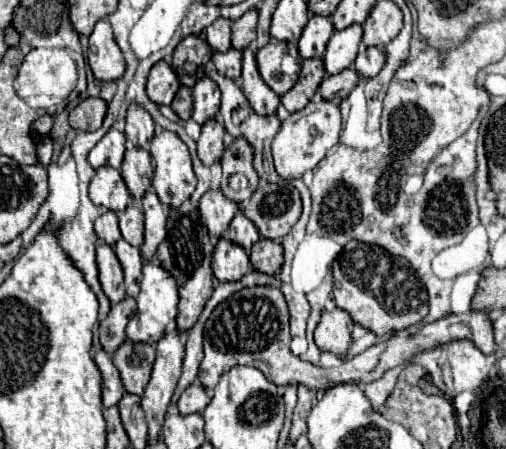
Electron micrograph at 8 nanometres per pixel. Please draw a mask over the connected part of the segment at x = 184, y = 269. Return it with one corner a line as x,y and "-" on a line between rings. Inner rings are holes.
172,209
168,213
168,235
158,247
158,259
162,267
166,267
178,281
178,329
180,333
186,333
192,329
196,319
200,317
208,297
214,291
212,285
212,253
214,253
214,241
208,235
206,225
196,217
194,213
180,213
180,209

